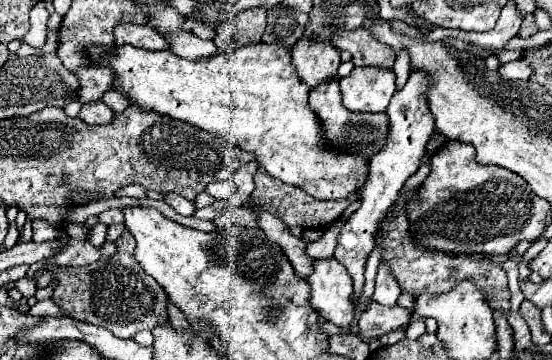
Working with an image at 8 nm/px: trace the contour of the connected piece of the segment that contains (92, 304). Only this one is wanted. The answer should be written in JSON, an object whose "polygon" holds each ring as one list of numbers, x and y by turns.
{"polygon":[[124,232,116,240,116,254,112,254,110,258,100,258,98,262,84,268,59,266,54,272,46,272,40,277,36,283,37,288,47,287,52,278,58,280,52,300,64,314,74,320,104,326,118,338,132,338,136,332,152,330,156,324,168,322,168,296,160,288,160,284,152,276,148,276,136,262,134,238,128,232]]}

